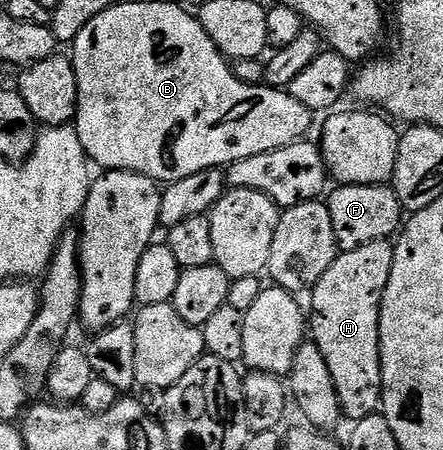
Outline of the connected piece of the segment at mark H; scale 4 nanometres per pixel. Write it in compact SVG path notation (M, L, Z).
M389 240L364 243L364 247L356 247L347 253L339 252L332 267L328 267L328 271L324 271L324 275L320 275L314 284L314 302L308 305L309 336L313 345L320 347L320 355L324 355L324 360L328 363L332 383L336 383L336 395L340 399L343 418L351 422L379 412L382 403L382 356L378 328L382 296L388 287L388 275L392 275L393 262L394 245Z

